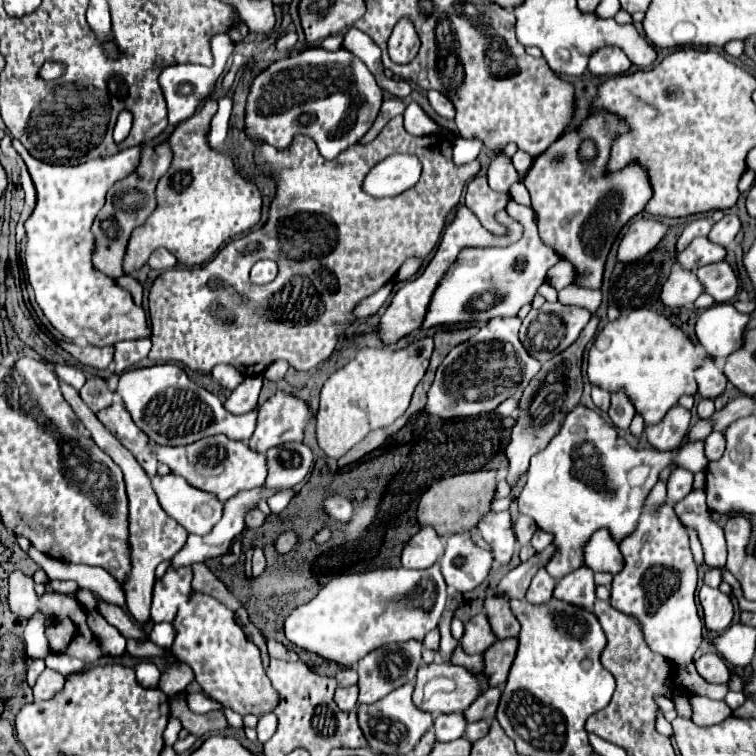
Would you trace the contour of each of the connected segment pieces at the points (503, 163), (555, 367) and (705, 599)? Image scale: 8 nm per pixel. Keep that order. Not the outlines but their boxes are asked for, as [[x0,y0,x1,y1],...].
[[487,146,517,192],[507,314,599,484],[699,586,733,632]]

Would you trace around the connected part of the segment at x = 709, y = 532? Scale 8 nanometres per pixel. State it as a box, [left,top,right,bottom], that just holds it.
[674,489,727,568]

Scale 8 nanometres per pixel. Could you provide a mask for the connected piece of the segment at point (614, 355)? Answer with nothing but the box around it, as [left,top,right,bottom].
[587,308,703,426]

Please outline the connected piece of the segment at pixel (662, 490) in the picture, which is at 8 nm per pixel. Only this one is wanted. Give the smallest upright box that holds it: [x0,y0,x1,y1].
[645,480,667,512]

